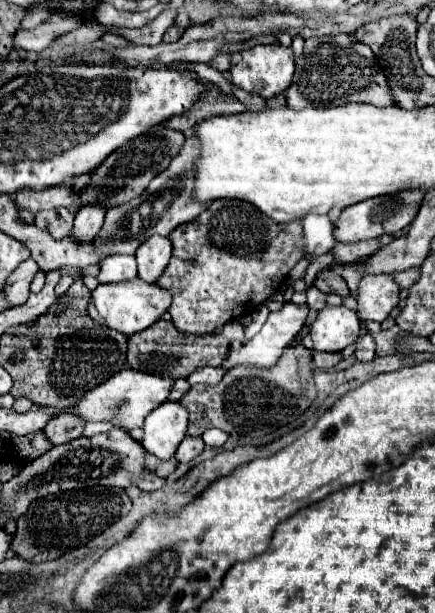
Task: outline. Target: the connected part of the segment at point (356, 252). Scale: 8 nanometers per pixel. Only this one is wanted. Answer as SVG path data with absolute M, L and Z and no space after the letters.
M370 239L370 241L360 241L360 243L338 243L334 247L334 255L336 255L336 263L340 265L348 265L348 263L358 263L360 259L366 259L370 255L374 255L380 249L380 241L378 239Z

